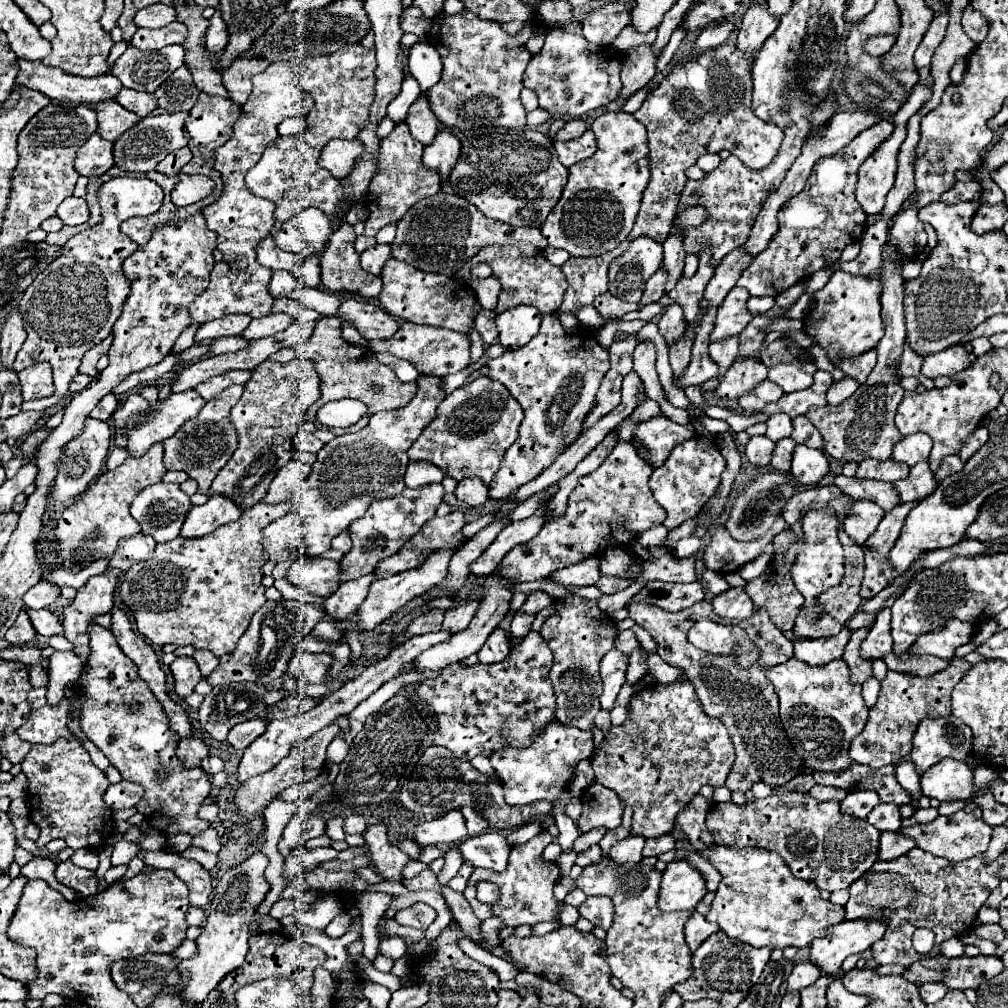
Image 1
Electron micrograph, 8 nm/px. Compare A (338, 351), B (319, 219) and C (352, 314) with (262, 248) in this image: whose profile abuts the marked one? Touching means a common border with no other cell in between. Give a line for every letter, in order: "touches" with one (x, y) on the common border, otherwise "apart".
A: apart
B: touches (285, 249)
C: apart

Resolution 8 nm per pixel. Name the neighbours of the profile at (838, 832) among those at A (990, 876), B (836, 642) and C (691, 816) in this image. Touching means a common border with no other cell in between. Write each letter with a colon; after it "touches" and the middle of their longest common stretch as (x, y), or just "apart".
A: touches (858, 878)
B: apart
C: touches (706, 825)

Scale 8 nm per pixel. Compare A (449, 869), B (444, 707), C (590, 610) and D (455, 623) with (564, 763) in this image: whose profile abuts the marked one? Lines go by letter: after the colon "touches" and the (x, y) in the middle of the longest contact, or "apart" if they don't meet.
A: apart
B: touches (525, 747)
C: touches (574, 725)
D: apart

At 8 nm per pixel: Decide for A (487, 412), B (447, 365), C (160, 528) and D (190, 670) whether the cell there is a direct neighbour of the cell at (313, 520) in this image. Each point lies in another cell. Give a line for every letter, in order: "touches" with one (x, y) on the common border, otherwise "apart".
A: touches (424, 429)
B: touches (431, 375)
C: apart
D: apart

